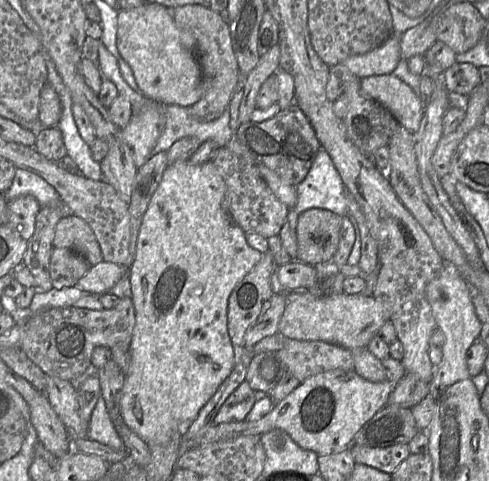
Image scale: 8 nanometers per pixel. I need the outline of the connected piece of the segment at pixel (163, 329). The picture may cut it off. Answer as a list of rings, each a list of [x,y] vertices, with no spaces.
[[[180,161],[167,166],[144,214],[135,257],[128,268],[136,320],[130,344],[130,365],[121,391],[120,412],[126,425],[146,443],[165,444],[177,431],[183,435],[237,363],[237,349],[233,346],[228,333],[228,299],[235,286],[258,264],[264,255],[248,244],[245,234],[230,213],[226,183],[213,161],[200,165],[194,165],[189,161]]]

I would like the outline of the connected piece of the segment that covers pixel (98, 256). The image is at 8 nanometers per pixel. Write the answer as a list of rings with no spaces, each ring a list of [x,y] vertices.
[[[70,214],[56,224],[53,248],[69,248],[81,254],[90,266],[103,261],[99,243],[91,227],[80,217]]]

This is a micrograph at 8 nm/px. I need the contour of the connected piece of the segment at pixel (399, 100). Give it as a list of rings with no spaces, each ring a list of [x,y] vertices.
[[[393,74],[372,75],[361,79],[361,87],[397,119],[401,126],[416,132],[425,113],[425,105],[412,88]]]

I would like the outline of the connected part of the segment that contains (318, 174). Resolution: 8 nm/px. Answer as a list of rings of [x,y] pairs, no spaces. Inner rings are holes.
[[[321,148],[306,178],[296,186],[297,214],[322,208],[344,216],[348,212],[348,191],[329,153]]]

